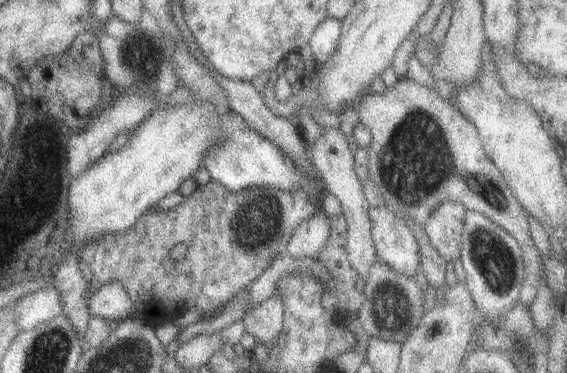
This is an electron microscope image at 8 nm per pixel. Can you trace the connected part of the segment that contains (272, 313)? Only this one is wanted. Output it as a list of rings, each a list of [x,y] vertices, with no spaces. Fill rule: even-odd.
[[[269,297],[259,306],[248,309],[240,319],[256,343],[272,343],[282,328],[283,305],[279,297]]]

